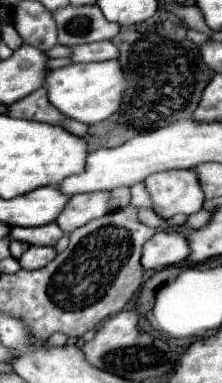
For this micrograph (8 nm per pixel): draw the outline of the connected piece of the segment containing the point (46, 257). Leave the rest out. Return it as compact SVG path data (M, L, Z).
M29 247L27 253L23 253L23 257L19 259L21 267L23 269L39 269L39 267L45 267L47 263L51 263L55 259L57 251L55 247Z

